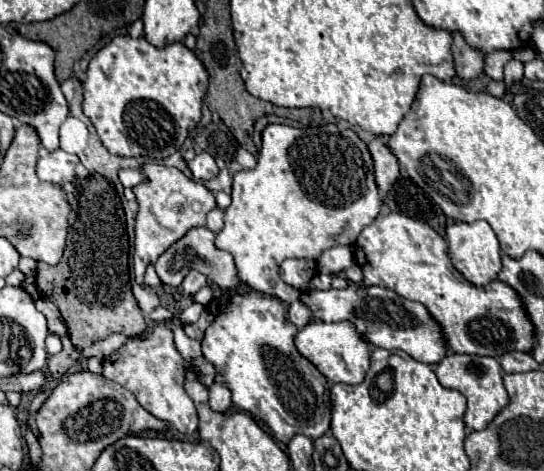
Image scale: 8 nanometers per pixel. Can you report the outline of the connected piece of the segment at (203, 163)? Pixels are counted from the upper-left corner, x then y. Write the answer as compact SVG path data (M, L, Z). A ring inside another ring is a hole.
M198 153L192 161L188 161L188 167L194 175L196 181L202 181L202 179L212 179L218 175L218 169L216 169L216 161L212 155L208 153Z

